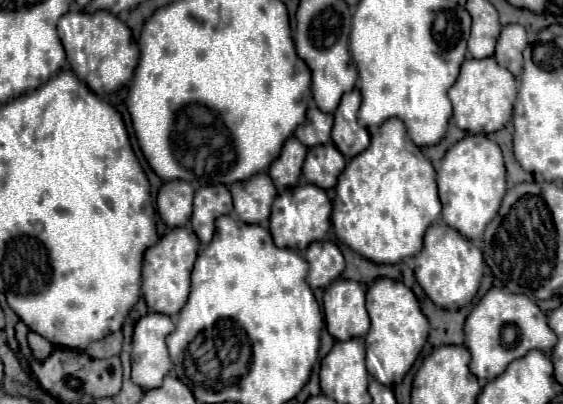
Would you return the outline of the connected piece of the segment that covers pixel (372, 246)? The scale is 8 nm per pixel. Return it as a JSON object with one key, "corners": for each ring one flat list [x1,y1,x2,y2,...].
{"corners":[[389,118,371,136,369,148,351,158,345,170,341,172,341,178,335,186,331,222,337,238,351,250,359,252,363,258,373,262,397,264,403,258,415,256,421,250,423,234,427,226,437,220,439,214,441,214,441,202,437,198,435,170,431,162,413,144,413,140,405,130,405,124,399,118]]}

